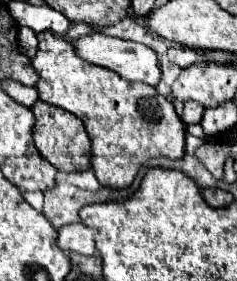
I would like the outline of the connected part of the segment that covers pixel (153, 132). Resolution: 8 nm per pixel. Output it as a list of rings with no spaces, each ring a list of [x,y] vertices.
[[[50,31],[38,33],[38,55],[32,67],[38,73],[40,99],[76,115],[92,139],[92,169],[100,185],[108,189],[130,187],[140,167],[152,157],[184,157],[184,123],[176,115],[172,101],[158,97],[156,89],[144,89],[144,83],[132,83],[94,67],[74,55],[74,47],[66,39],[54,37]]]

